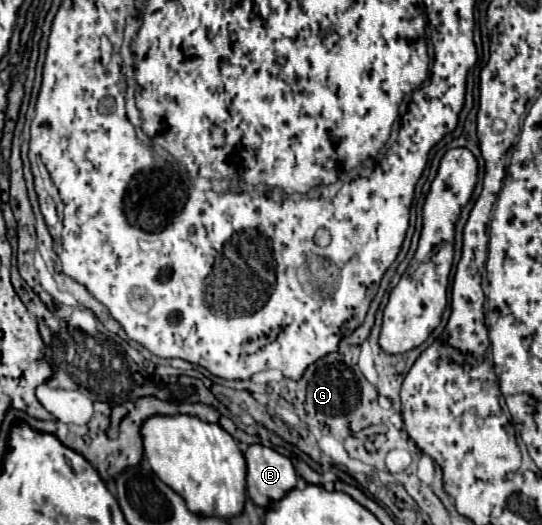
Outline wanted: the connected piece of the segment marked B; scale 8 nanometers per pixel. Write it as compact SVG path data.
M250 445L244 457L248 463L248 495L254 505L266 509L296 487L296 471L288 457L262 445Z

